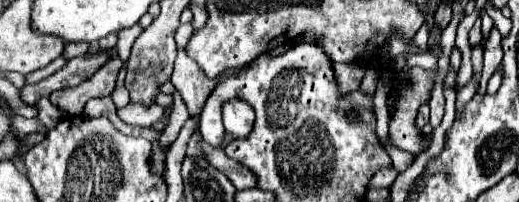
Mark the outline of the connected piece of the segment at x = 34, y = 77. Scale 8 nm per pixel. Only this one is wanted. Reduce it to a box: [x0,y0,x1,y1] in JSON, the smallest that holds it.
[26,56,68,84]

